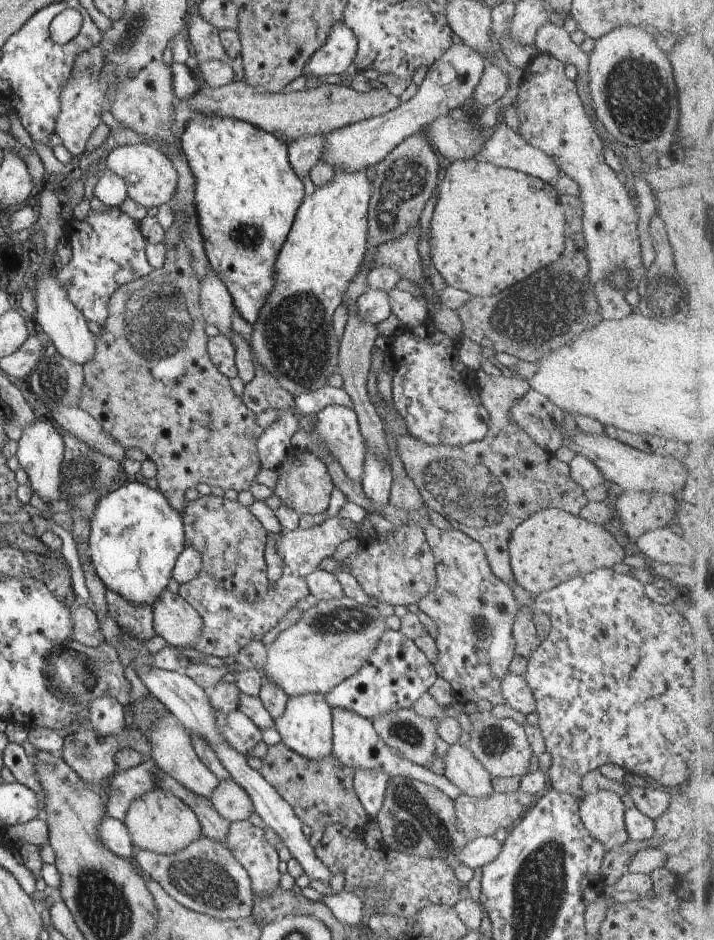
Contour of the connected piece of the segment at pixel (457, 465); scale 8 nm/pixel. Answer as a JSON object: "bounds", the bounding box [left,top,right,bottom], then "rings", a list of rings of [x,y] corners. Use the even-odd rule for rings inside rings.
{"bounds":[374,369,587,594],"rings":[[[482,369],[477,371],[476,376],[479,395],[483,406],[490,412],[491,421],[486,436],[482,440],[467,445],[429,445],[409,433],[402,415],[394,407],[386,405],[380,394],[377,399],[380,402],[374,406],[377,413],[383,418],[385,428],[390,430],[396,441],[398,456],[404,464],[407,476],[412,479],[421,494],[423,506],[435,510],[450,521],[454,529],[466,533],[472,540],[480,544],[484,549],[491,571],[501,581],[508,584],[512,590],[516,590],[515,593],[517,594],[519,588],[514,582],[511,564],[509,563],[508,541],[512,531],[532,513],[550,506],[578,515],[580,509],[587,503],[585,490],[574,482],[569,464],[558,461],[553,453],[540,448],[529,437],[528,433],[525,433],[514,421],[510,420],[508,415],[510,408],[530,390],[530,381],[509,376],[493,377],[486,374]]]}

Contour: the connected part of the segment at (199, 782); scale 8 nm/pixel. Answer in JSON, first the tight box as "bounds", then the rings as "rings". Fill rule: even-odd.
{"bounds":[148,712,219,800],"rings":[[[170,712],[157,722],[157,726],[151,731],[148,740],[152,743],[152,758],[157,765],[171,776],[178,784],[184,785],[189,791],[210,800],[215,788],[219,785],[219,778],[198,758],[193,749],[189,734],[181,726],[172,726],[166,719],[170,717]]]}

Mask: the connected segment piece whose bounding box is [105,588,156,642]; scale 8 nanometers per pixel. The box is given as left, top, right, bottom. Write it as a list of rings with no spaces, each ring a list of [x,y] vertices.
[[[108,588],[105,592],[108,615],[114,620],[122,631],[130,633],[146,642],[156,635],[153,627],[153,608],[150,605],[135,605],[124,600]]]

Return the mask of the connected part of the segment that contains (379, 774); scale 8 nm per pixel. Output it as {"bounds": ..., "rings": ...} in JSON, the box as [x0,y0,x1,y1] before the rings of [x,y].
{"bounds":[353,769,392,827],"rings":[[[356,769],[353,787],[356,796],[369,816],[367,827],[374,826],[374,820],[381,809],[388,781],[392,778],[387,772],[374,769]]]}

